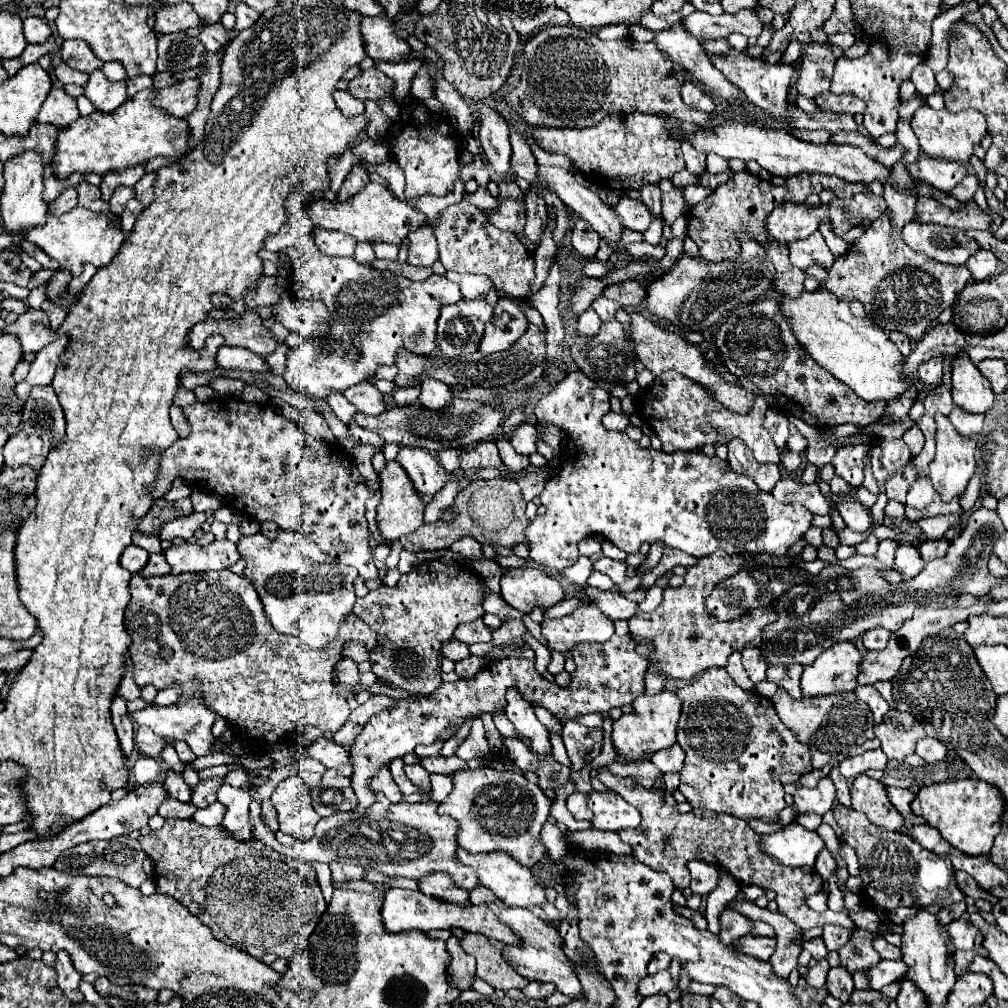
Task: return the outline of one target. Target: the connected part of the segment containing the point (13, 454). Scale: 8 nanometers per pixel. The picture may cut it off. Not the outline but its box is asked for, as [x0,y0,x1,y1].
[3,385,65,470]

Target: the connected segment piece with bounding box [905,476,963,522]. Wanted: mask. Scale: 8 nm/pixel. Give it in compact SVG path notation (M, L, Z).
M919 476L911 484L911 488L907 492L905 512L907 512L909 522L915 522L923 516L939 516L939 514L963 516L963 508L959 504L959 498L955 498L951 502L943 502L939 492L935 492L929 476Z

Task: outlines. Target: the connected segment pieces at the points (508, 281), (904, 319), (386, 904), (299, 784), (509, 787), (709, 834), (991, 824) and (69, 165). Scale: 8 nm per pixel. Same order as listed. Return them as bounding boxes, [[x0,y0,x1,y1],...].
[[433,200,535,298],[819,216,971,340],[381,888,515,944],[271,776,321,840],[437,768,553,866],[599,768,855,930],[911,778,1003,856],[51,92,189,180]]

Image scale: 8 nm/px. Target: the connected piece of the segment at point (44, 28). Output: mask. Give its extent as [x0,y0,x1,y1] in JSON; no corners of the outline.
[23,16,51,44]

